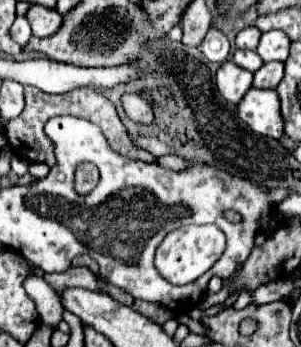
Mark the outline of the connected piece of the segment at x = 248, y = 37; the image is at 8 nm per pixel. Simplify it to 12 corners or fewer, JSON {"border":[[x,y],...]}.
{"border":[[244,27],[236,35],[240,49],[256,49],[258,27]]}

